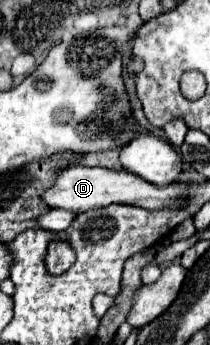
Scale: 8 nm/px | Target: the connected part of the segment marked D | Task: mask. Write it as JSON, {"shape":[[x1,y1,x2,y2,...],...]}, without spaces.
{"shape":[[71,166,57,174,53,186,41,194,41,200,53,210,67,210,73,214,81,214,85,210,97,210,109,204,133,204,133,206,141,206,147,210,157,210,157,208,177,206,181,198,185,196,185,186,187,184,177,182,167,188,157,188,125,170,117,172,117,170,107,170,107,168]]}

